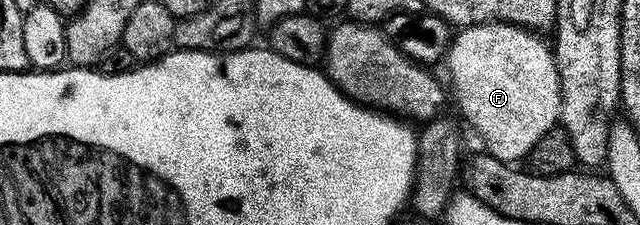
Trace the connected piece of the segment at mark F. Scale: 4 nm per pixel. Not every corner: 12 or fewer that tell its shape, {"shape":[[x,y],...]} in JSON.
{"shape":[[508,23],[447,53],[484,151],[521,162],[561,120],[554,49]]}

